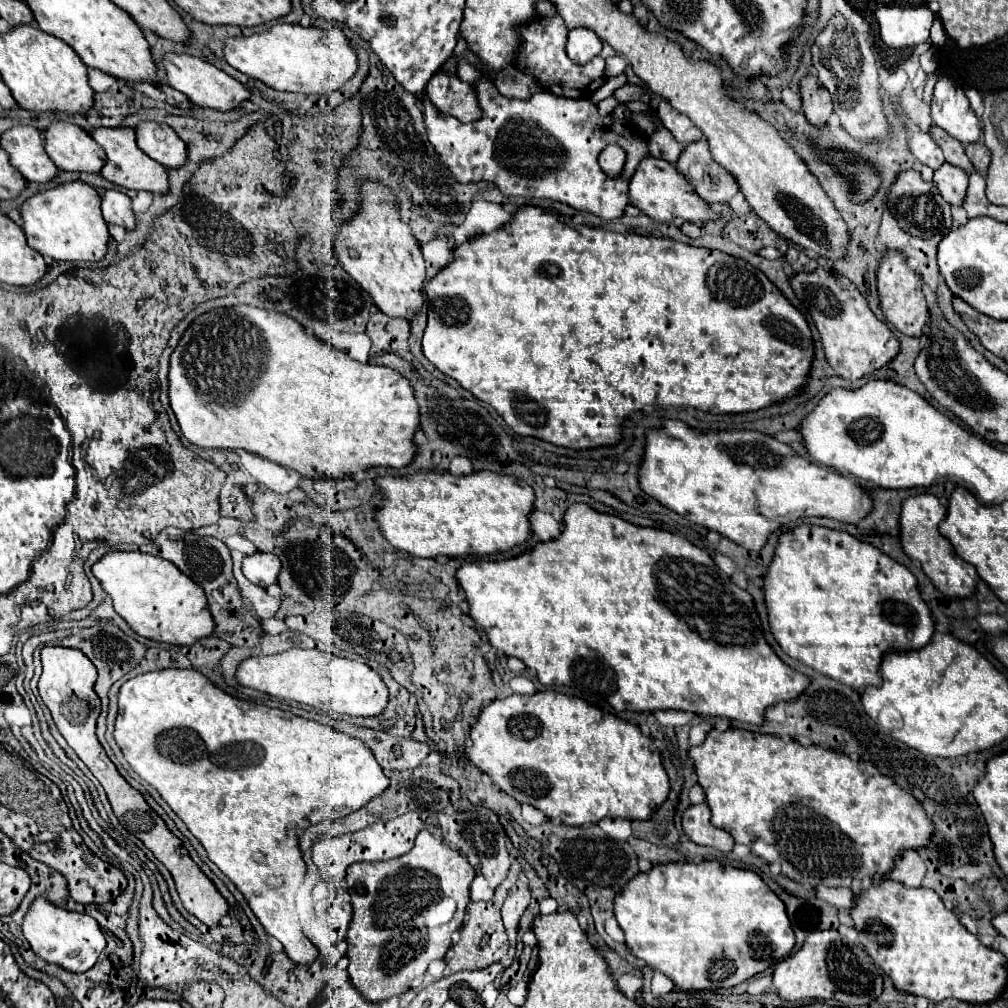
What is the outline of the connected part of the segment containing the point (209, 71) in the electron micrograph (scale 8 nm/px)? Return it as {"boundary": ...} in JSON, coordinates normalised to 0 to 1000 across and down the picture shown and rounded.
{"boundary":[[[166,54],[162,60],[162,65],[166,69],[166,83],[178,91],[182,91],[191,103],[201,105],[201,107],[211,107],[211,109],[233,109],[239,107],[243,99],[247,99],[249,91],[229,77],[227,73],[221,73],[217,67],[213,67],[207,62],[201,62],[199,58],[186,56],[186,54]]]}

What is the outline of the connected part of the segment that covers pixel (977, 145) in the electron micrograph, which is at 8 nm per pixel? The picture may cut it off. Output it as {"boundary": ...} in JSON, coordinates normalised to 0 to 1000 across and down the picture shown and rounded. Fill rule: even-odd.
{"boundary":[[[965,141],[965,143],[959,143],[957,145],[957,151],[963,157],[963,161],[967,163],[969,171],[971,173],[977,173],[979,171],[979,165],[981,165],[981,159],[983,159],[981,147],[977,143],[973,143],[973,141]]]}

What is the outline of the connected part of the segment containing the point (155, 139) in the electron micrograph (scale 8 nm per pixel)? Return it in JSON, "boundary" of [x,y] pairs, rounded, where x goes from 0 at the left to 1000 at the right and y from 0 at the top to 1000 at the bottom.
{"boundary":[[[138,121],[134,131],[138,147],[164,167],[178,167],[186,161],[184,141],[166,123]]]}

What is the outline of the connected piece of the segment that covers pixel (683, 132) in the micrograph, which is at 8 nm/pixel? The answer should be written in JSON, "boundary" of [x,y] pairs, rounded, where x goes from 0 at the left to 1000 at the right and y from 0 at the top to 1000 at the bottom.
{"boundary":[[[656,99],[652,111],[654,111],[656,123],[670,135],[672,141],[686,143],[697,137],[697,131],[684,119],[684,115],[678,115],[676,111],[672,111],[662,99]]]}

